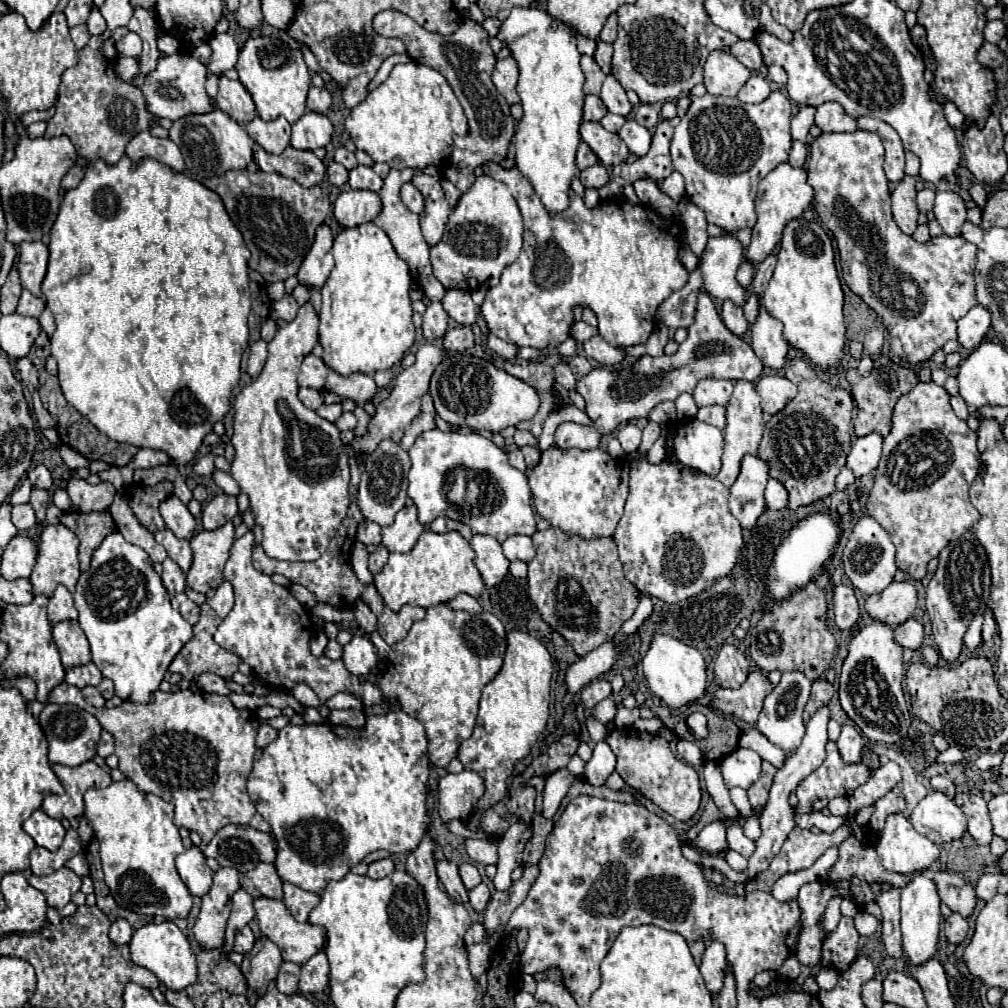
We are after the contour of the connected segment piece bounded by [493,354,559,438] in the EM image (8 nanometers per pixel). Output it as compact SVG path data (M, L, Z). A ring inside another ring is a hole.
M493 356L493 364L498 368L503 368L505 372L509 372L511 376L531 384L539 398L541 400L539 412L527 420L527 422L521 422L519 428L525 428L529 430L535 438L539 438L541 434L541 428L543 428L543 420L549 416L549 412L553 412L557 408L557 400L553 400L553 392L551 392L551 386L555 382L555 376L553 376L553 364L557 362L559 358L557 356L543 356L541 360L535 360L535 362L511 362L511 360L501 360Z

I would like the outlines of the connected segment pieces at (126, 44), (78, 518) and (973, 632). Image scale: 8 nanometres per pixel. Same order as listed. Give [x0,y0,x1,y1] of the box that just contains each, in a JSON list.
[[115,32,141,58],[61,512,115,572],[965,614,983,652]]

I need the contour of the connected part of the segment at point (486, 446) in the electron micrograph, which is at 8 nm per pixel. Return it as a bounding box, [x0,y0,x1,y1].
[407,428,535,542]

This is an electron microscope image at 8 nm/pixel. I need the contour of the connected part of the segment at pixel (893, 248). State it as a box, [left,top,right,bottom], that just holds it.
[807,132,977,364]

